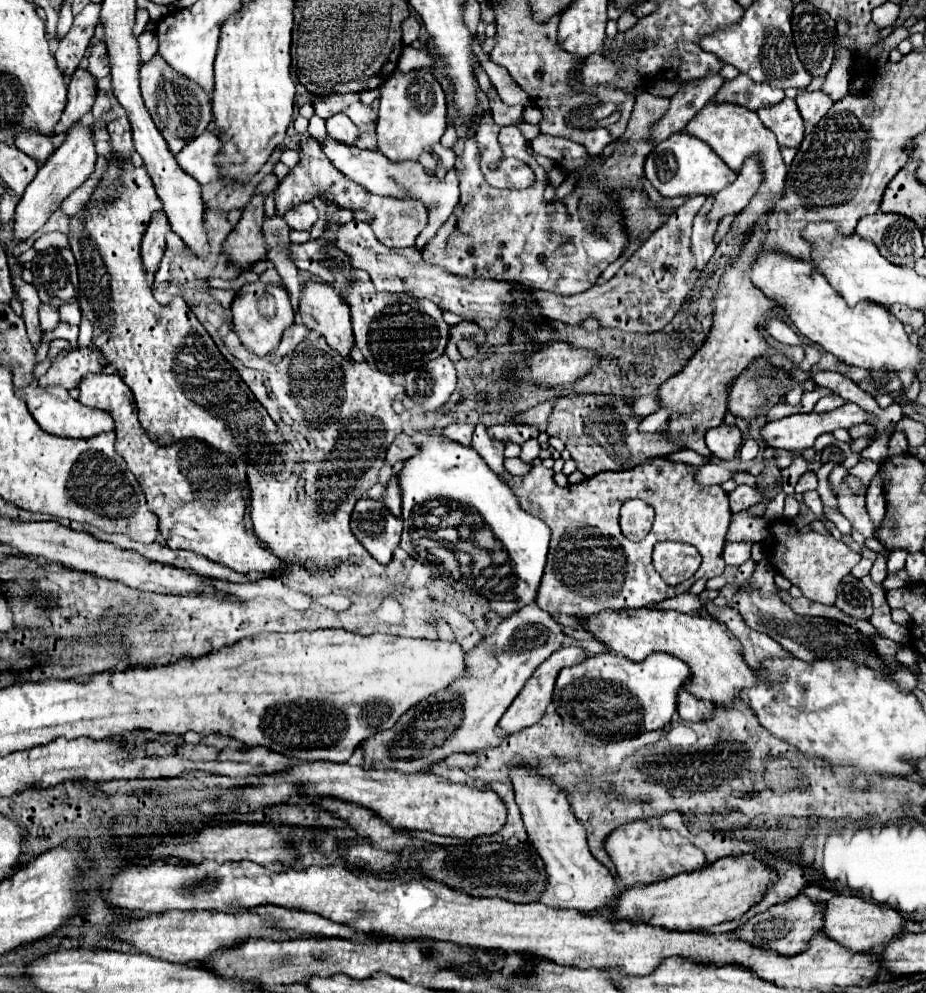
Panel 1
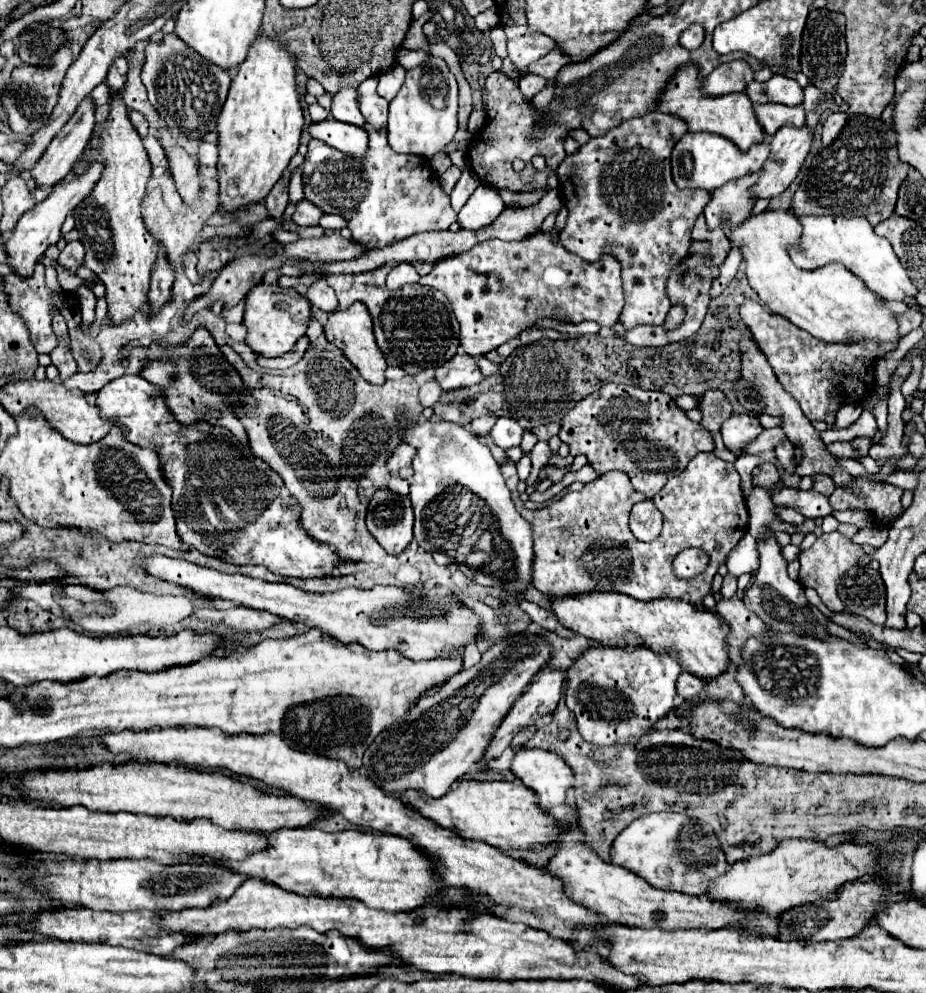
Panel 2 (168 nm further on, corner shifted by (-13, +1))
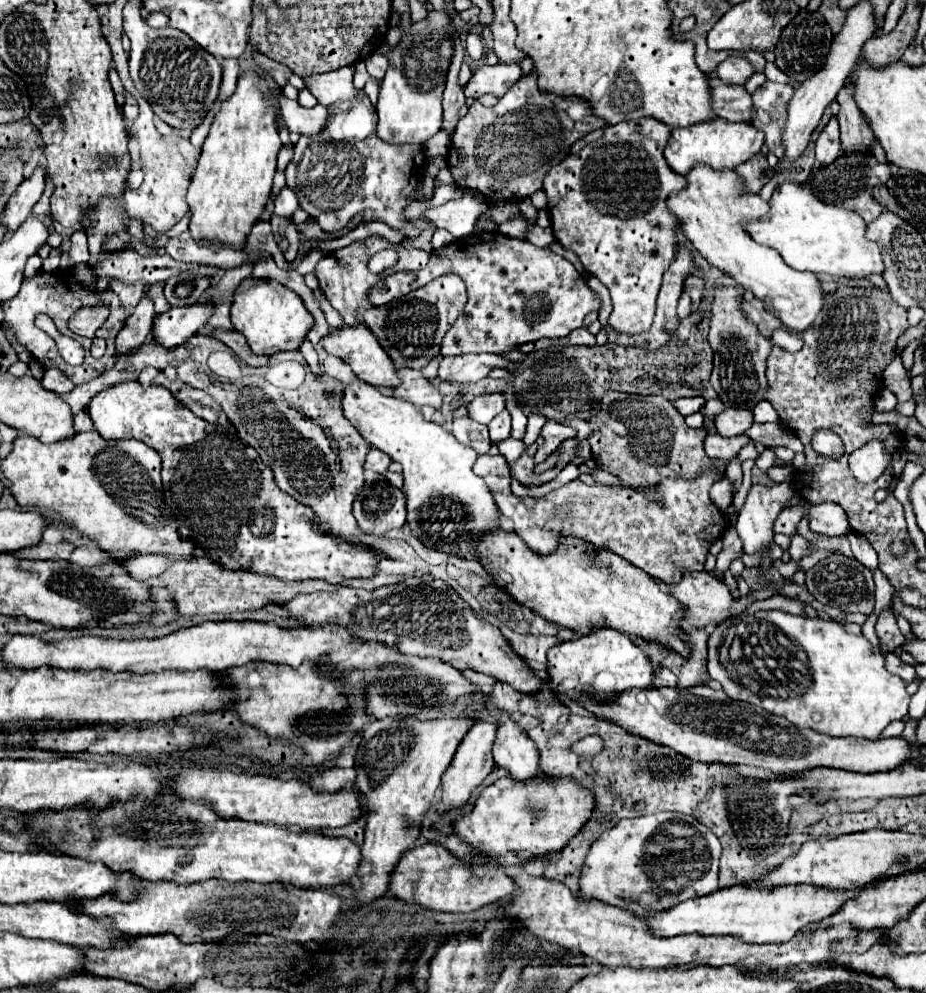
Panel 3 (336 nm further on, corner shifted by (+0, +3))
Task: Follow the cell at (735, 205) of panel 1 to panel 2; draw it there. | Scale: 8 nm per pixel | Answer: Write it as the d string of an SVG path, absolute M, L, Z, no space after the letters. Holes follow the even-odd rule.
M784 125L784 129L770 139L770 155L760 169L758 181L750 187L750 195L754 199L772 199L786 191L798 175L810 145L812 135L806 127L800 131L792 129L792 125Z

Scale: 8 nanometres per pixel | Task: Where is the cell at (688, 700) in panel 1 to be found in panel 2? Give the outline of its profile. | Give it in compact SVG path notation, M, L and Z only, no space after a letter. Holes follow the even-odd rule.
M682 673L680 675L680 681L676 683L676 687L678 687L678 695L680 695L680 699L684 699L684 701L694 701L694 699L698 699L698 695L704 691L704 681L700 681L698 677L692 677L690 673Z

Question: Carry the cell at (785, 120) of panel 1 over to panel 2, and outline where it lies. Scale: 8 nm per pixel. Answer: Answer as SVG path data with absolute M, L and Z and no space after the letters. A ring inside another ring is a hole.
M764 103L764 105L754 105L756 117L760 125L766 129L768 135L774 135L780 127L792 123L796 129L802 129L806 125L806 115L804 107L788 107L788 105L776 105L776 103Z

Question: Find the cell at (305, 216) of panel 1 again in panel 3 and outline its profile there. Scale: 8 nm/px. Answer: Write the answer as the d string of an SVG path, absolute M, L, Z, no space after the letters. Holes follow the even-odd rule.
M283 187L277 195L275 195L275 215L279 217L291 217L293 211L299 207L295 193L289 187Z

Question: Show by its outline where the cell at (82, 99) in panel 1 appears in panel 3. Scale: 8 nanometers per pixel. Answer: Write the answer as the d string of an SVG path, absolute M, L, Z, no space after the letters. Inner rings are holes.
M37 167L33 177L25 179L19 185L19 191L15 191L15 195L9 199L3 211L3 225L7 227L7 231L13 233L21 227L21 223L31 215L33 205L43 195L43 189L45 189L45 171L43 167Z

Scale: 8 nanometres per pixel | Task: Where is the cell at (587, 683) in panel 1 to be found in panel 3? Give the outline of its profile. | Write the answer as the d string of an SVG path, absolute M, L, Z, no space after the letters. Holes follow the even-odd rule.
M611 627L593 629L587 635L581 635L573 641L557 643L547 653L547 673L553 683L557 697L567 697L577 701L581 695L589 693L597 699L609 699L615 693L639 687L651 687L653 665L647 655L625 635Z

